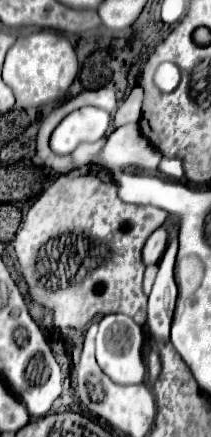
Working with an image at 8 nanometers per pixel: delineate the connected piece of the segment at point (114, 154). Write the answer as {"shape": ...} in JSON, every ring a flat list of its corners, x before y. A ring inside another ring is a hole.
{"shape":[[125,124,117,128,101,152,101,160,113,164,115,168,135,166,141,170,157,170,161,152,151,146,151,142,141,134,139,124]]}

